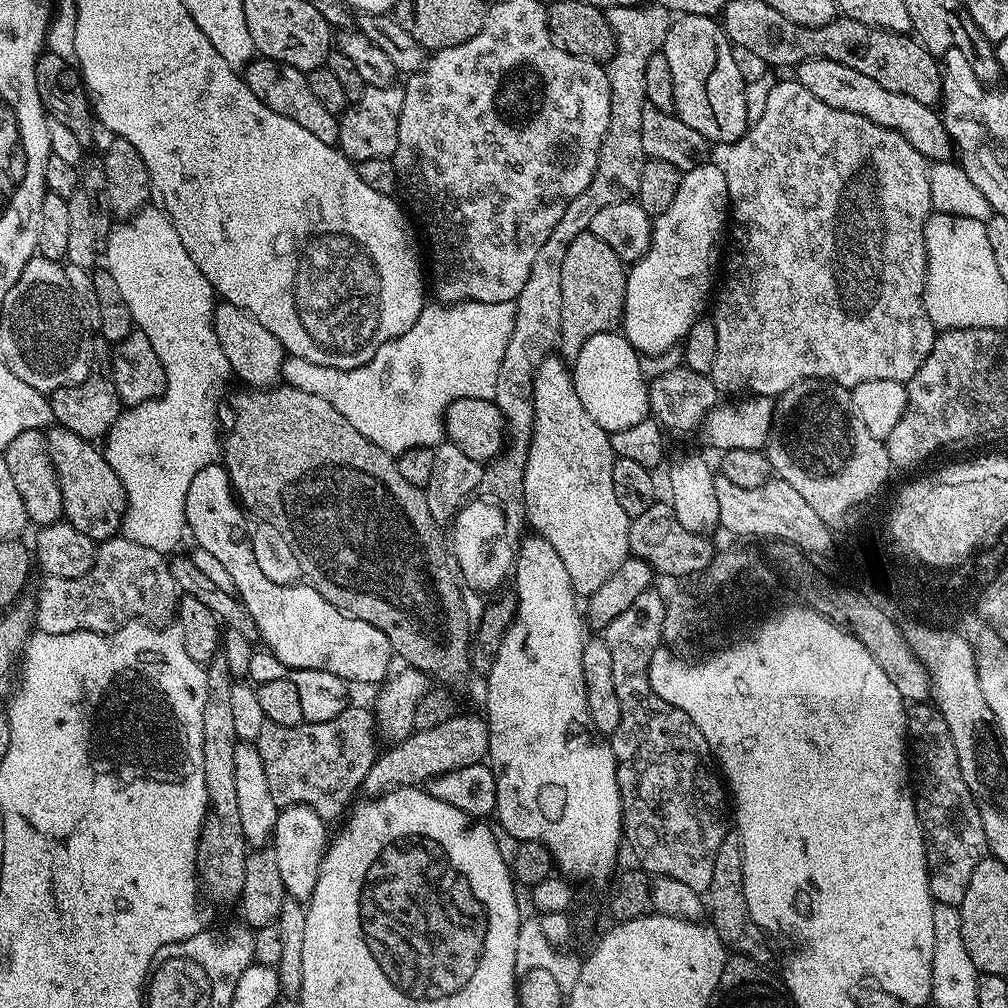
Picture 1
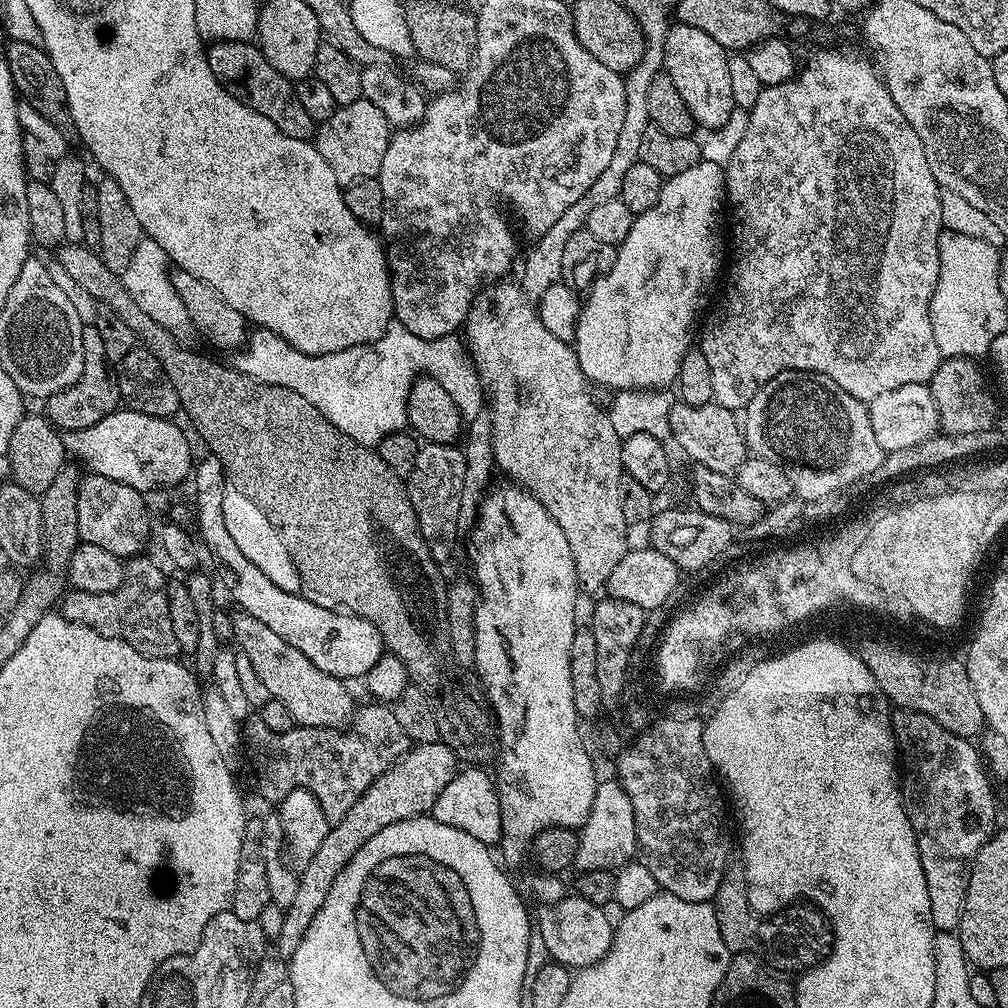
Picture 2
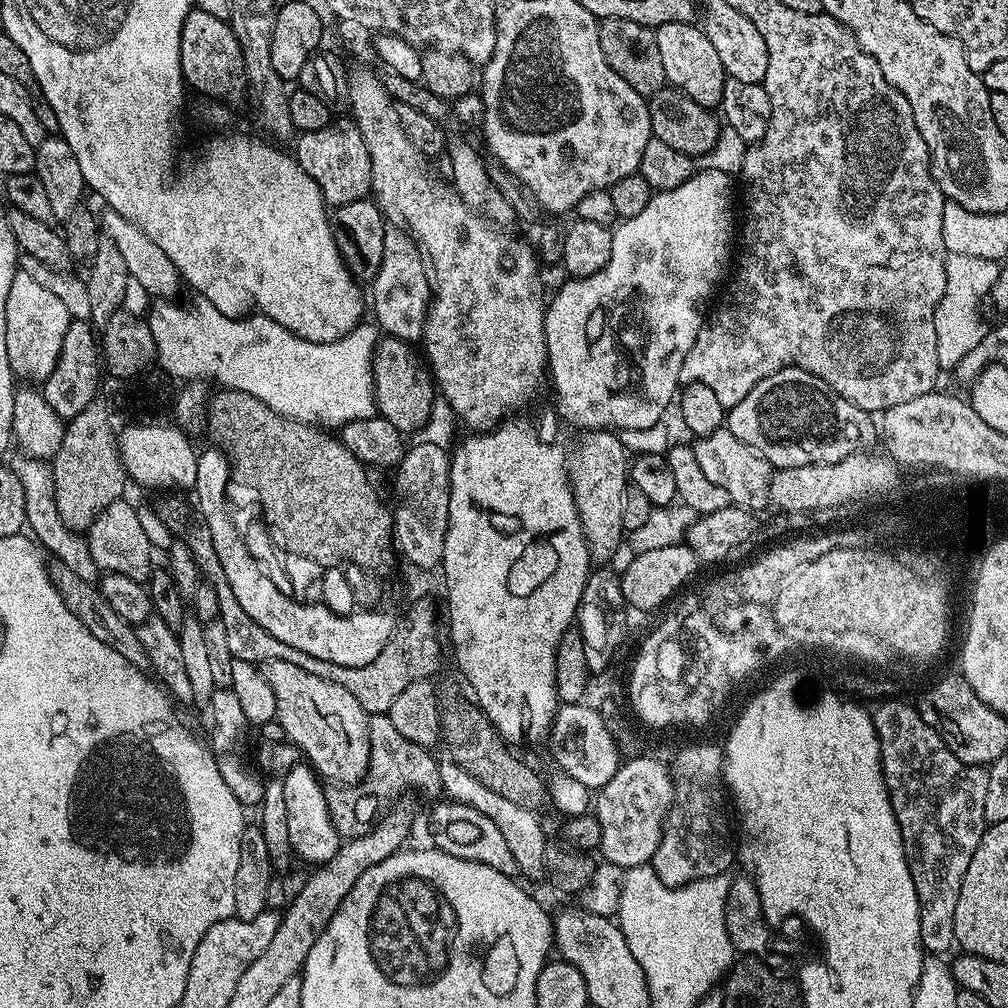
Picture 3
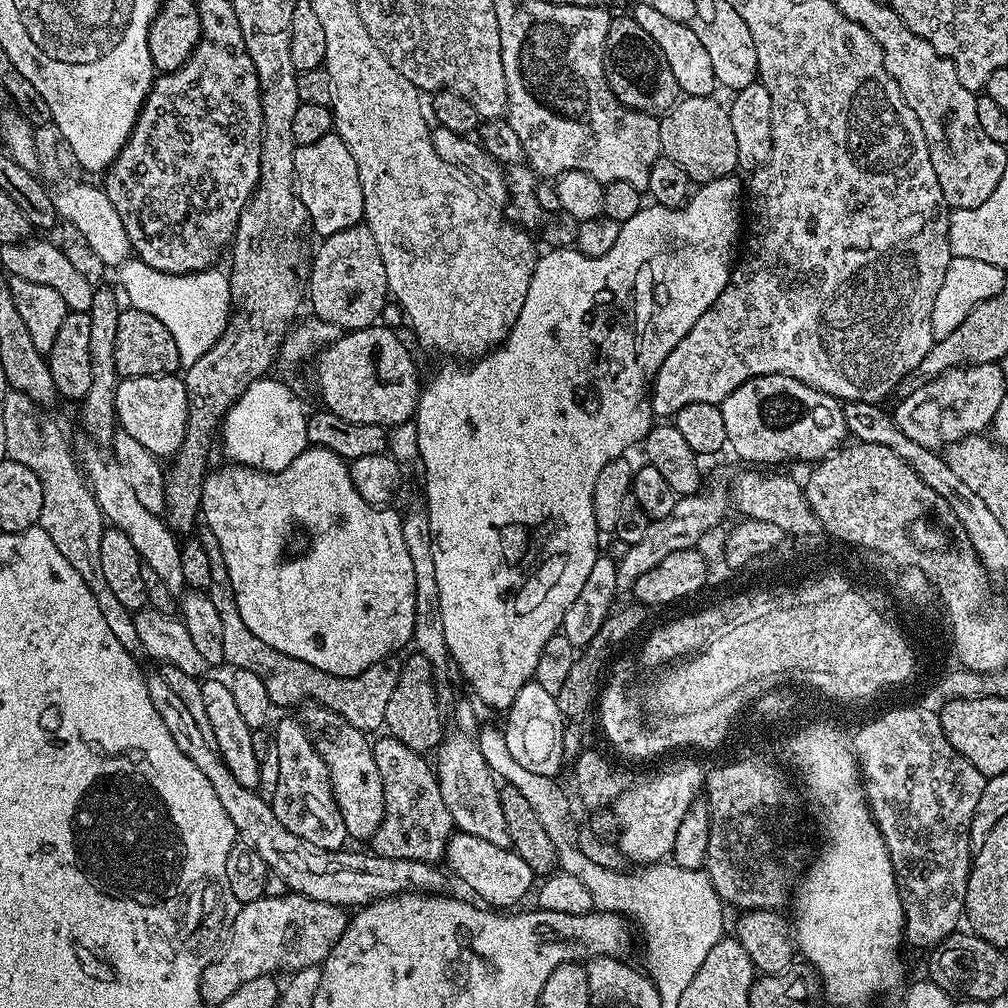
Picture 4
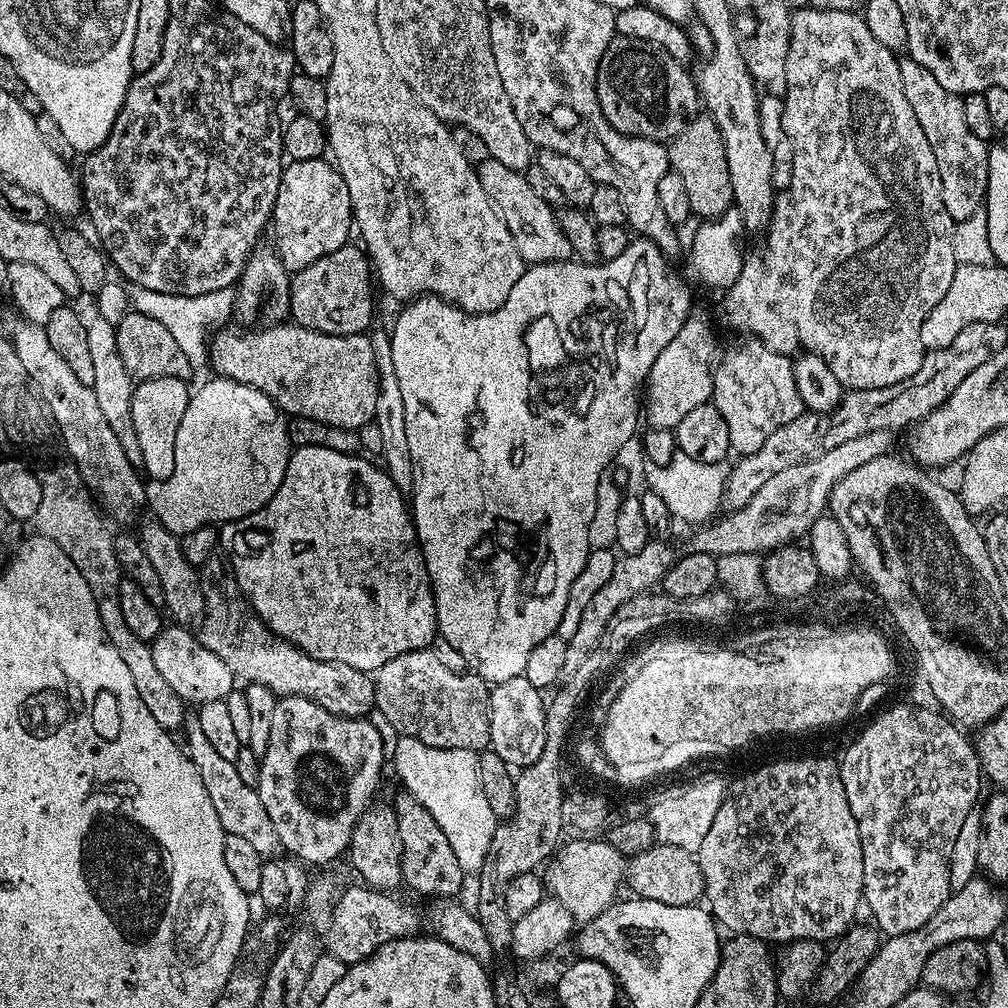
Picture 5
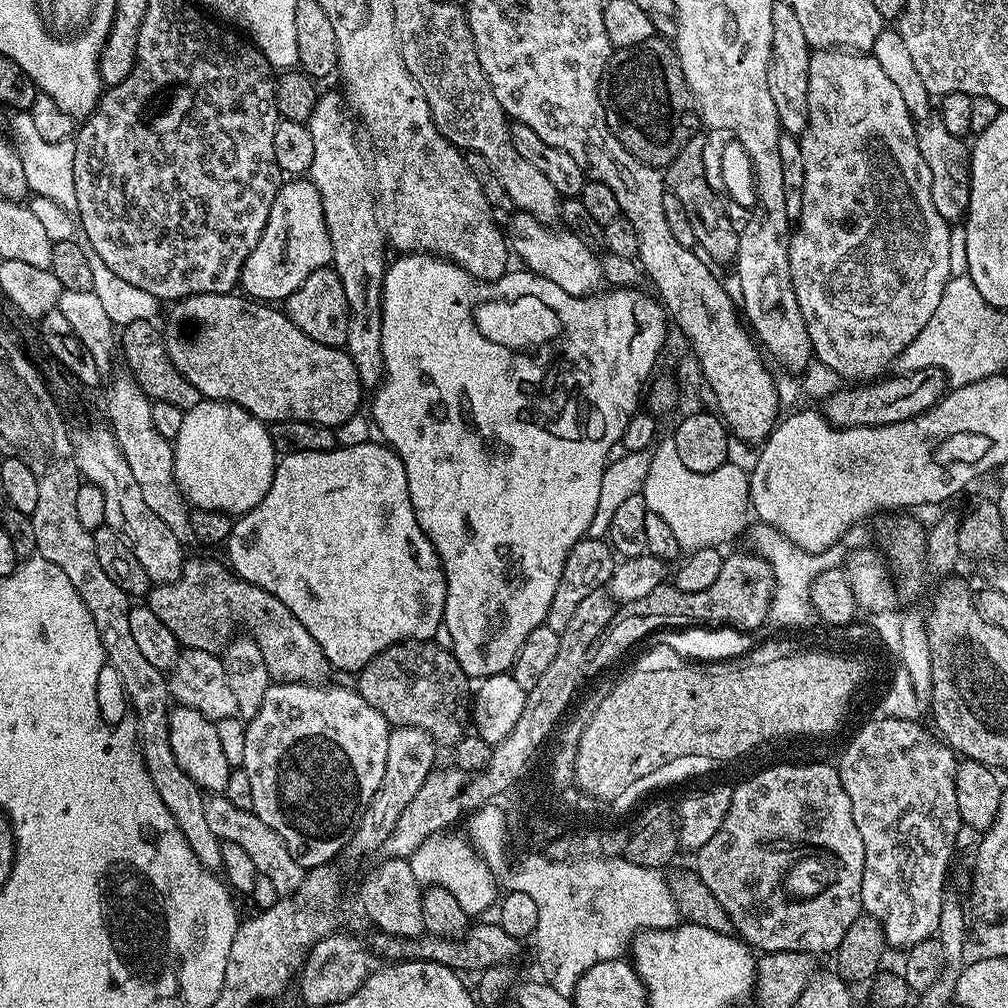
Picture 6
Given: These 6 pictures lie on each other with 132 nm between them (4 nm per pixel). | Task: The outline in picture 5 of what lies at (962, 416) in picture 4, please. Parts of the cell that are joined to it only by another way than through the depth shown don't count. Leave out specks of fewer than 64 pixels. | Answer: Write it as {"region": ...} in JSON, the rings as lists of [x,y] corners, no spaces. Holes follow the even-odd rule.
{"region":[[[889,429],[874,430],[870,434],[862,434],[862,438],[842,442],[842,446],[822,454],[822,458],[798,462],[798,466],[786,466],[786,470],[769,478],[762,490],[758,490],[758,494],[754,494],[754,498],[746,502],[746,506],[729,511],[729,516],[721,515],[713,522],[699,527],[699,531],[689,538],[687,551],[715,557],[764,554],[773,548],[799,541],[799,536],[800,539],[807,537],[812,523],[825,515],[828,499],[836,483],[850,470],[858,470],[858,466],[885,455],[889,451],[888,443],[892,436]]]}

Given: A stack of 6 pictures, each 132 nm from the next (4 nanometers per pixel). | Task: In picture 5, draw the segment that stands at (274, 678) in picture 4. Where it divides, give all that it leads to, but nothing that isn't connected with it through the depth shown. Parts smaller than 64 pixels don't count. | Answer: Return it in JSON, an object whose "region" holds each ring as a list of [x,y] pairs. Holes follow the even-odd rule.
{"region":[[[214,554],[200,572],[204,615],[198,621],[198,639],[202,646],[218,654],[218,658],[230,666],[237,681],[264,686],[277,698],[301,696],[342,718],[367,717],[368,711],[371,713],[376,707],[375,679],[369,673],[354,670],[354,666],[342,666],[342,662],[316,660],[288,640],[274,635],[253,612],[229,565],[221,557],[220,560],[219,555]]]}

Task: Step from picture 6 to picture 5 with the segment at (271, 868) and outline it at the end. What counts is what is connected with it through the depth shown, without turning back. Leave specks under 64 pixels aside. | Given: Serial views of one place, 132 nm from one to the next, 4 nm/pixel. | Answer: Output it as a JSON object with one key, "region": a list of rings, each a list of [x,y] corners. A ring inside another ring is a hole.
{"region":[[[185,715],[182,732],[183,735],[188,735],[188,744],[186,743],[188,757],[194,762],[202,778],[202,786],[206,786],[206,794],[210,794],[210,802],[214,802],[214,810],[218,813],[218,820],[222,822],[225,833],[250,842],[262,857],[275,857],[275,852],[281,851],[278,830],[274,830],[274,822],[270,822],[270,814],[266,814],[266,806],[262,806],[260,793],[255,787],[242,782],[233,761],[222,758],[222,754],[218,754],[218,750],[210,746],[206,734],[202,734],[199,715]]]}

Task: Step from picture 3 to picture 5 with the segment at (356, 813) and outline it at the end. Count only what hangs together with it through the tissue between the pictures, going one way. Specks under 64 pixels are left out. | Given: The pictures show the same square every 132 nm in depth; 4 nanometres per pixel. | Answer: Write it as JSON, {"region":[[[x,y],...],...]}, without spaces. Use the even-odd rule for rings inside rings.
{"region":[[[405,790],[394,799],[398,826],[402,834],[402,880],[409,884],[423,898],[456,898],[461,894],[466,873],[454,856],[446,835],[439,829],[438,823],[430,816],[430,811]]]}

